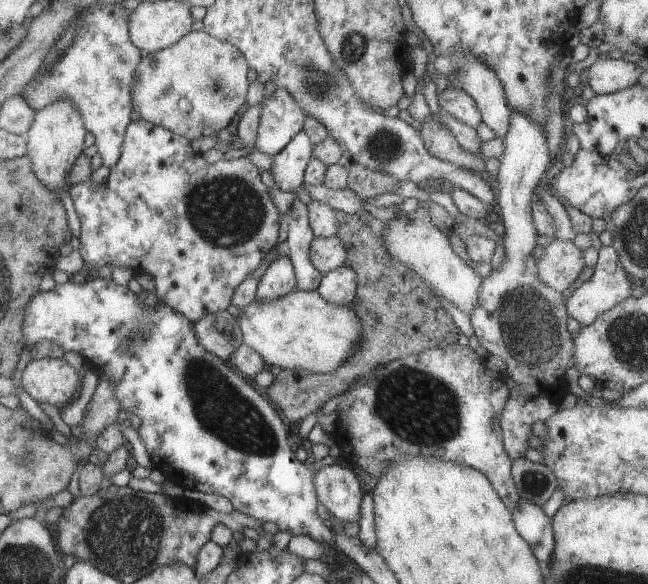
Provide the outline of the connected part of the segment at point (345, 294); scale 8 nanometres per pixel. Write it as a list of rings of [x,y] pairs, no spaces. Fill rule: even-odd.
[[[342,265],[332,272],[323,274],[317,291],[326,302],[338,304],[338,306],[348,306],[354,300],[357,288],[356,272],[350,266]]]

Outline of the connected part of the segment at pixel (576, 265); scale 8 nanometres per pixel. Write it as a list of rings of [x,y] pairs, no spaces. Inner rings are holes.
[[[554,240],[544,248],[538,262],[538,278],[558,292],[567,295],[584,270],[582,251],[569,240]]]

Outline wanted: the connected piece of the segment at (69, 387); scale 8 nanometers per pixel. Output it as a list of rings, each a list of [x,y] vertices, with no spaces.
[[[63,357],[62,358],[38,358],[31,360],[22,370],[21,385],[36,402],[48,402],[60,408],[70,403],[78,390],[80,374]]]

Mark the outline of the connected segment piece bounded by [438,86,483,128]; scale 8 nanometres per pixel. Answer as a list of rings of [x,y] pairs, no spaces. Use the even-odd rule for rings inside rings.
[[[447,86],[438,96],[442,110],[446,110],[460,122],[472,128],[483,122],[476,100],[460,88]]]

